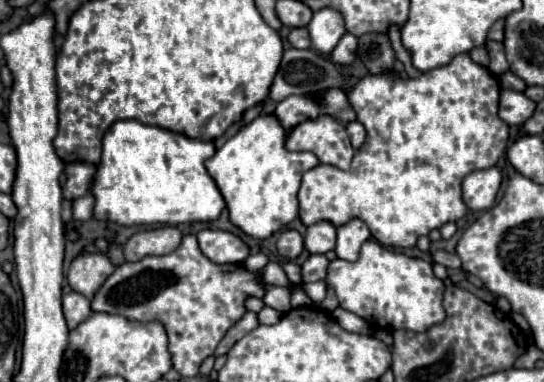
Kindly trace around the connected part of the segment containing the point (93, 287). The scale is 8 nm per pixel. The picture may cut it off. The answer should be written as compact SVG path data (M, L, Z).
M101 253L79 255L73 259L69 267L67 281L75 293L81 293L91 301L113 271L115 271L115 265L109 261L109 257Z

